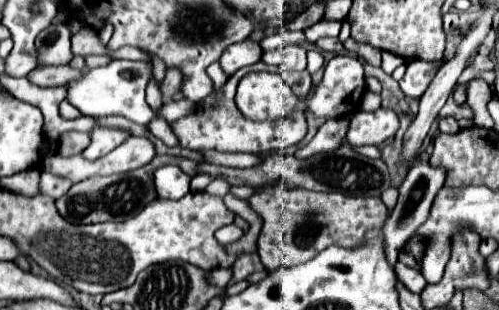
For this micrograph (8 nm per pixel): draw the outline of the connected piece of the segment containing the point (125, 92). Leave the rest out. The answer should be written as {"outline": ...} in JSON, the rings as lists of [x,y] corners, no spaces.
{"outline":[[[110,60],[106,66],[88,68],[82,72],[80,78],[70,80],[66,84],[66,100],[76,106],[86,116],[124,116],[136,124],[148,126],[154,118],[164,118],[168,124],[178,122],[180,118],[186,118],[190,112],[196,110],[196,104],[188,100],[168,102],[160,110],[152,110],[146,102],[146,84],[150,78],[150,66],[144,62],[132,62],[132,60]]]}

